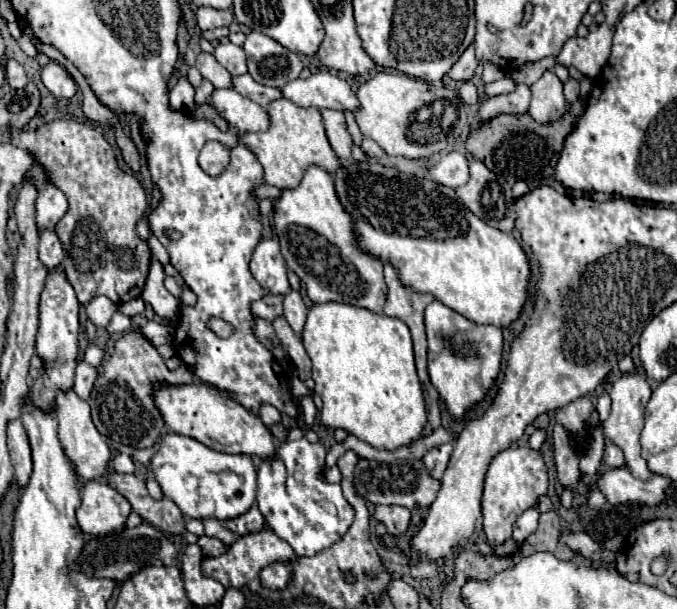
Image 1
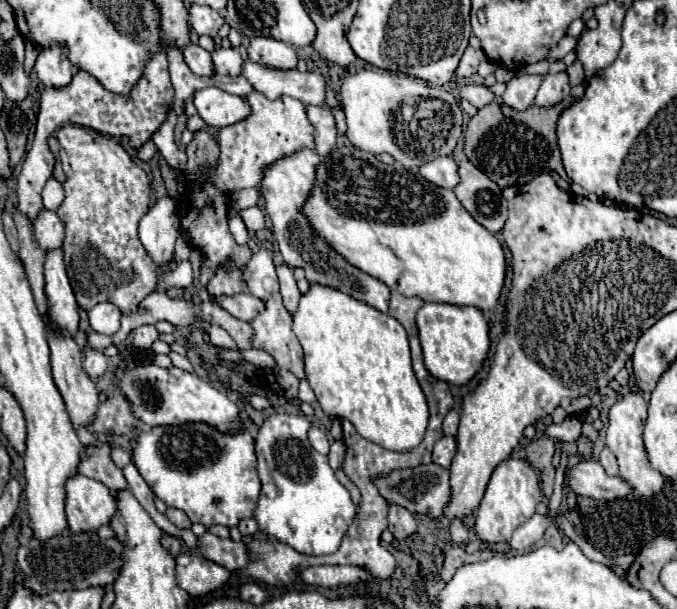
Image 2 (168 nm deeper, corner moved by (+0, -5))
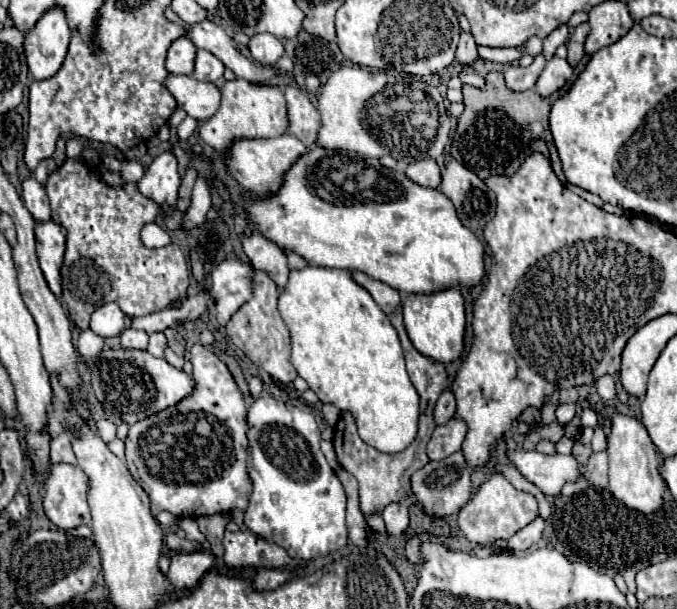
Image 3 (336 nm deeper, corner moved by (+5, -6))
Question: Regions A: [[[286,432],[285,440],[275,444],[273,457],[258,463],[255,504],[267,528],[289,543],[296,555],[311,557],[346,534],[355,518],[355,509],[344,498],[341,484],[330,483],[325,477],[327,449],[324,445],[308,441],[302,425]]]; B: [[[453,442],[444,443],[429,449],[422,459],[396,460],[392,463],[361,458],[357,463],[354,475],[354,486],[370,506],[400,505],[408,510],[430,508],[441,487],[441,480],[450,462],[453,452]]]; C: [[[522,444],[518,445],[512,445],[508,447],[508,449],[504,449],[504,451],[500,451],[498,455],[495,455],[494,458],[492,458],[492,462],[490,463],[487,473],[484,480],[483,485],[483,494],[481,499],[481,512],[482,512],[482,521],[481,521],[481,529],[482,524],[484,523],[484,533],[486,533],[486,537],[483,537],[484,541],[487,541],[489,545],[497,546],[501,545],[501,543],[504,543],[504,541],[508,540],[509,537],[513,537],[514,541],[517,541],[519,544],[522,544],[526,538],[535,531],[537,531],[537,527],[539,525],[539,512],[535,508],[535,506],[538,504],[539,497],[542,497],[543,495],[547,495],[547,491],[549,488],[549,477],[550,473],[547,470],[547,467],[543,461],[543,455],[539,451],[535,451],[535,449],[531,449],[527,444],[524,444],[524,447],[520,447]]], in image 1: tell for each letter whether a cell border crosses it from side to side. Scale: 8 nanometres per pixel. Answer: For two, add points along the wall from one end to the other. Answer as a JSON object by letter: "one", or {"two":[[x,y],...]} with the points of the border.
{"A":"one","B":{"two":[[421,459],[428,473],[440,480]]},"C":{"two":[[534,508],[528,508],[515,521],[512,525],[513,536]]}}

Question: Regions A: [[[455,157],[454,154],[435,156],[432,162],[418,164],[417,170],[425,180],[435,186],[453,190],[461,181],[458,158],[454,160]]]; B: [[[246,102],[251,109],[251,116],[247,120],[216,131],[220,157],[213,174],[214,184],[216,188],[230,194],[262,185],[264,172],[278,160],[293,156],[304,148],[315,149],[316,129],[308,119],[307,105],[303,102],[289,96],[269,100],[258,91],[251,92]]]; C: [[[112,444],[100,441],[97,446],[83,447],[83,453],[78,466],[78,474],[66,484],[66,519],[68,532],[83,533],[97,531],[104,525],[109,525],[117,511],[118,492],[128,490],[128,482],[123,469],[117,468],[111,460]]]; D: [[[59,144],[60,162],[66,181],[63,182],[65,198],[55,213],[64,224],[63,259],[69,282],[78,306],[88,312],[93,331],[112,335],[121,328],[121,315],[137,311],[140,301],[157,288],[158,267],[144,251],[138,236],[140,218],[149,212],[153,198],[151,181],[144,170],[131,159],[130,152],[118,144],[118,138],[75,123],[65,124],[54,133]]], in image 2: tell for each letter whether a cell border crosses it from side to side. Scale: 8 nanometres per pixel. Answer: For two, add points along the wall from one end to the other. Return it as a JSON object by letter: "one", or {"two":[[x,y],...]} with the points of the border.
{"A":"one","B":"one","C":{"two":[[79,473],[97,479],[115,495]]},"D":{"two":[[87,311],[100,301],[108,301],[113,303],[122,313]]}}

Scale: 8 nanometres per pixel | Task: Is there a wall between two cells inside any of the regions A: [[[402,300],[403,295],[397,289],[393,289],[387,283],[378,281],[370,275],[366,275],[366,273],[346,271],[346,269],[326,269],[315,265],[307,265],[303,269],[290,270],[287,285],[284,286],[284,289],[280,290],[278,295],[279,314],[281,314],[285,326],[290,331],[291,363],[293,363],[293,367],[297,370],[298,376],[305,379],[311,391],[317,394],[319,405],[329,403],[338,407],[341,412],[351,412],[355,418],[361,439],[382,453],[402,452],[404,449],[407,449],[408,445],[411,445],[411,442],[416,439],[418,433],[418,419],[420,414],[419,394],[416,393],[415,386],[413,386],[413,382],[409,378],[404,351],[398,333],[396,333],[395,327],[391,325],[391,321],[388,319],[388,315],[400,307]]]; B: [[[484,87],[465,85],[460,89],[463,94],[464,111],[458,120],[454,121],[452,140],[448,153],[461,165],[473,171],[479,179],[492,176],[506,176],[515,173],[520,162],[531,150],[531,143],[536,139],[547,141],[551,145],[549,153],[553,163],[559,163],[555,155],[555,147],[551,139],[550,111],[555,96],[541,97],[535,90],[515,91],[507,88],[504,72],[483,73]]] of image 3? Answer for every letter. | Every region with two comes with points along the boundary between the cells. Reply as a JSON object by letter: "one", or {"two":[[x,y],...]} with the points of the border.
{"A":{"two":[[352,272],[351,274],[354,279],[368,292],[374,302],[387,315]]},"B":"one"}

